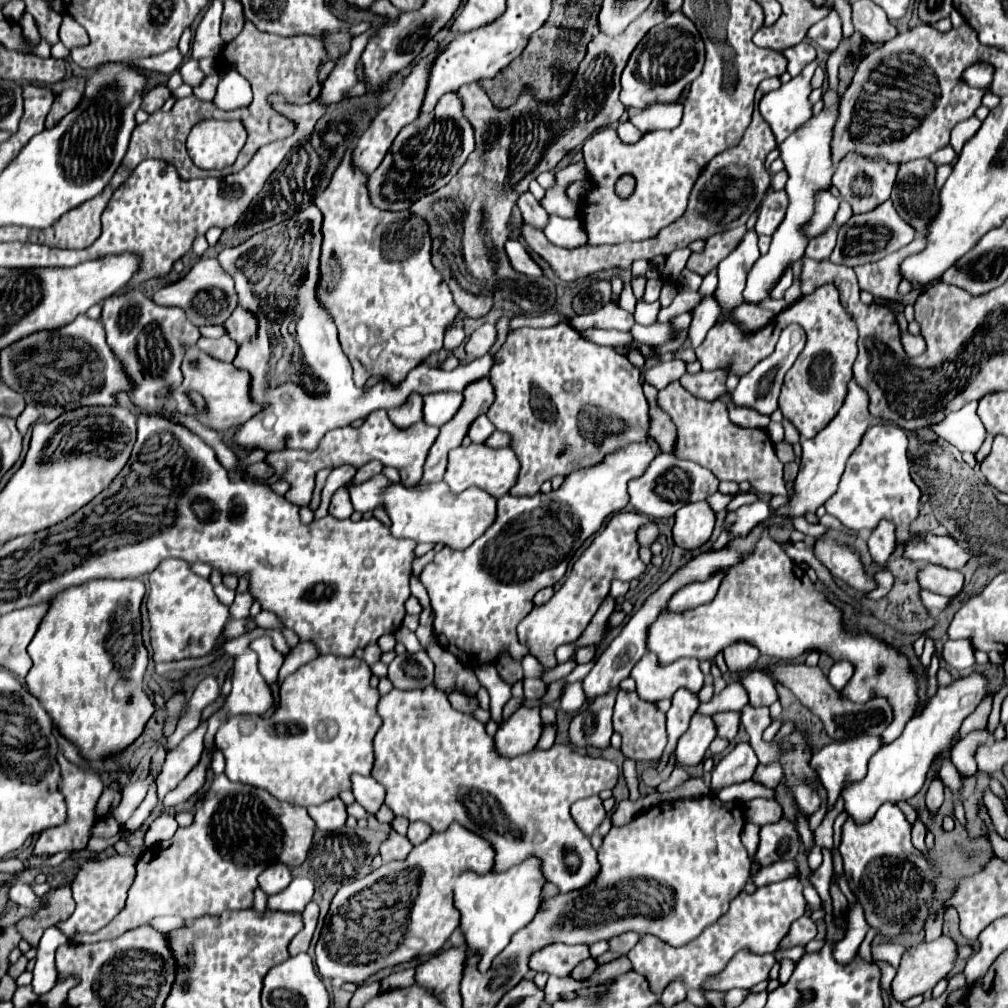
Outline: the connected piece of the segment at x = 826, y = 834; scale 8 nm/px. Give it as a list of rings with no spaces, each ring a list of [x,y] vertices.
[[[840,795],[840,803],[836,803],[836,805],[826,813],[824,821],[822,821],[822,823],[816,827],[816,831],[814,831],[816,845],[818,845],[818,847],[826,847],[831,853],[834,846],[833,823],[834,819],[836,819],[836,815],[838,815],[842,809],[844,809],[844,799],[842,799],[842,795]]]

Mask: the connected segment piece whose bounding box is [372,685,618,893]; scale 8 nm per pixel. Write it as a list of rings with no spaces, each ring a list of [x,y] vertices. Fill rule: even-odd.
[[[434,685],[414,691],[392,689],[380,699],[378,713],[384,723],[374,737],[376,763],[372,777],[386,787],[384,803],[394,811],[394,815],[410,821],[426,821],[438,833],[446,831],[452,823],[460,823],[462,827],[490,841],[496,853],[492,867],[494,873],[508,871],[510,867],[520,865],[534,855],[540,859],[542,875],[554,881],[560,893],[584,889],[598,877],[598,853],[590,845],[590,839],[572,821],[570,805],[616,785],[618,767],[612,761],[580,755],[568,745],[552,745],[546,751],[534,749],[514,759],[502,757],[496,751],[494,739],[486,733],[484,723],[472,715],[452,709],[446,693]],[[532,827],[544,837],[544,841],[532,841]]]

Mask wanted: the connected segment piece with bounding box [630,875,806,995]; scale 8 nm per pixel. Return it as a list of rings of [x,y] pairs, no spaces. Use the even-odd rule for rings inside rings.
[[[792,875],[784,881],[778,881],[766,887],[758,887],[758,891],[752,895],[748,895],[746,891],[740,891],[738,897],[730,903],[730,909],[726,915],[722,915],[714,925],[710,925],[708,931],[704,931],[700,937],[696,937],[694,941],[682,947],[672,947],[650,933],[640,935],[640,941],[630,951],[632,967],[640,975],[644,975],[650,981],[650,989],[656,995],[660,995],[664,987],[674,979],[682,979],[688,989],[704,991],[704,983],[712,977],[718,977],[718,973],[722,973],[722,969],[728,965],[730,957],[734,957],[734,953],[742,949],[750,953],[776,951],[778,961],[784,957],[798,961],[804,955],[802,947],[782,951],[778,945],[780,945],[780,939],[788,933],[790,925],[796,919],[800,919],[806,911],[803,889],[800,877]]]

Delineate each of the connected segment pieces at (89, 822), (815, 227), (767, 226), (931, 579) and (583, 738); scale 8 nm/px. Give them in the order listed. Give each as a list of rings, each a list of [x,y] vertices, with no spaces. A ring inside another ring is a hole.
[[[58,751],[56,759],[58,759],[58,765],[60,765],[60,791],[64,793],[66,803],[68,803],[68,821],[64,825],[50,827],[50,829],[44,829],[40,833],[40,837],[36,841],[36,847],[34,847],[36,855],[42,855],[42,853],[54,855],[58,851],[84,849],[86,843],[88,843],[88,839],[90,839],[90,829],[96,823],[94,807],[96,807],[96,801],[98,801],[98,797],[100,797],[100,793],[104,789],[100,775],[84,771],[84,769],[72,765],[70,761],[66,761],[66,757],[62,755],[62,751]]]
[[[828,189],[818,191],[816,205],[814,205],[814,215],[802,229],[806,239],[814,239],[814,237],[826,233],[834,225],[836,211],[838,211],[838,199]]]
[[[784,189],[768,193],[756,221],[756,231],[760,235],[772,235],[774,229],[778,229],[778,225],[782,223],[786,209],[788,209],[788,195]]]
[[[926,565],[918,571],[918,583],[922,589],[930,589],[938,595],[958,595],[964,585],[964,575],[960,571],[946,569],[942,565]]]
[[[610,691],[602,697],[596,697],[592,703],[588,703],[584,709],[580,709],[568,731],[568,741],[574,747],[598,747],[608,749],[610,737],[614,733],[612,729],[612,707],[614,707],[614,693]]]

